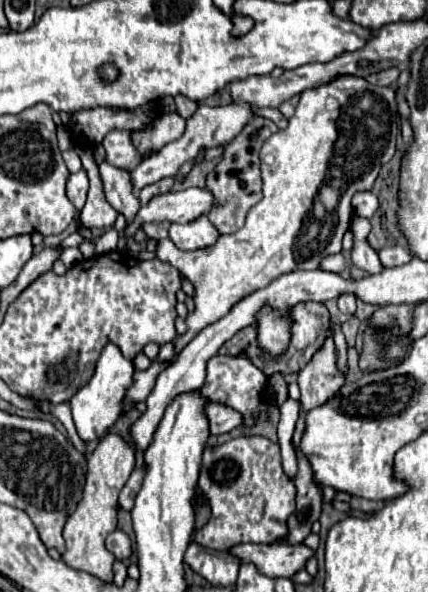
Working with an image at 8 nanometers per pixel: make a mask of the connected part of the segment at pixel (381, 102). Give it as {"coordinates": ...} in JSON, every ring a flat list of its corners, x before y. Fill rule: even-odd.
{"coordinates":[[338,75,330,83,322,83,318,87,306,89,300,93,300,101,296,105,294,117,288,119,288,127,284,131,274,133,260,151,262,161,262,199,256,203,246,223,234,235,220,235,220,239,206,249,182,251,170,239,160,239,156,243,156,257,164,263,176,267,194,287,196,287,196,309,188,315,188,331,182,337,174,339,176,349,180,351,194,335,198,335,206,325,224,317,242,297,254,293,256,289,268,287,276,277,294,269,318,269,320,261,326,255,338,253,342,249,342,235,350,227,352,205,350,199,356,191,370,189,378,177,378,171,384,163,388,163,396,151,396,135,398,135,398,103,394,87,370,85,362,77,354,75],[324,185,332,185,338,189,338,201,332,209,328,209,320,201,320,191]]}

